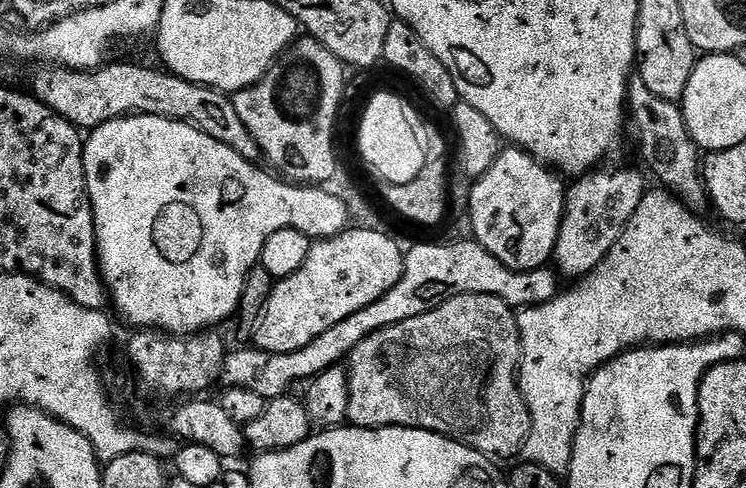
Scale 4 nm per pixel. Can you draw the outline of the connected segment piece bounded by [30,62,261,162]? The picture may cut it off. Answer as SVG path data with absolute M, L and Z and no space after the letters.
M112 64L91 70L40 66L32 76L31 95L50 110L66 118L81 130L91 130L123 116L157 116L186 122L202 134L210 134L218 142L230 146L234 154L253 162L261 159L258 142L246 130L238 110L234 110L232 96L194 82L186 82L181 76L173 76L163 67L147 68L144 64Z

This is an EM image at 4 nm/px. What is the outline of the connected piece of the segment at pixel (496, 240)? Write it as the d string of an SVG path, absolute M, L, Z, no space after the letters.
M508 146L494 166L473 184L476 185L468 200L468 212L472 215L471 235L476 243L515 272L545 267L556 255L558 230L566 206L565 177L535 160L523 148Z

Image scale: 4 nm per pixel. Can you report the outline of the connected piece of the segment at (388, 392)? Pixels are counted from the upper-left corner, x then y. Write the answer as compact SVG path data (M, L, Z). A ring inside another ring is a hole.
M462 294L426 314L370 334L346 361L350 398L347 423L353 428L421 428L457 440L496 462L519 457L532 419L520 392L520 331L516 318L517 313L502 298Z

